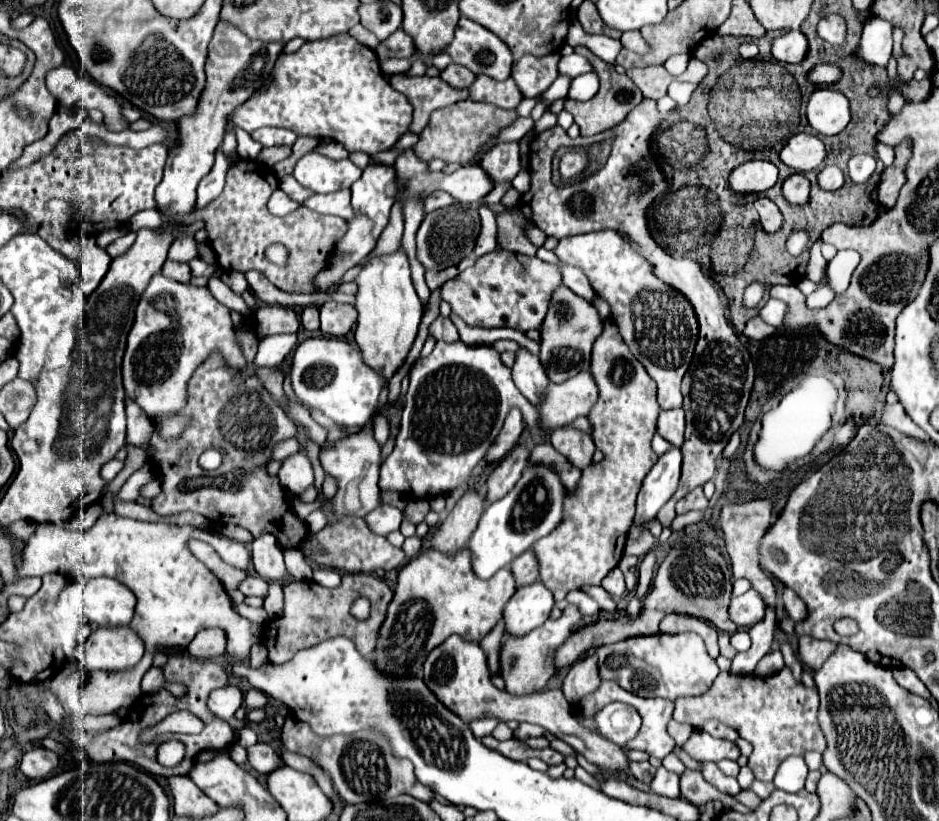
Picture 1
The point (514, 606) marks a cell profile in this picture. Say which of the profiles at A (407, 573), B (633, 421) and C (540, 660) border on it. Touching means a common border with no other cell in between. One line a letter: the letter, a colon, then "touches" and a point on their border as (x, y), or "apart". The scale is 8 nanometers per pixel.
A: touches (506, 603)
B: touches (548, 589)
C: touches (527, 632)

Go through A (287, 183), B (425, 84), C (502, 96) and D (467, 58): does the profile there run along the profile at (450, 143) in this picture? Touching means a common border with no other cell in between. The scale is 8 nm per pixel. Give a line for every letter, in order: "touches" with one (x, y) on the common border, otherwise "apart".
A: apart
B: touches (440, 108)
C: touches (491, 104)
D: apart

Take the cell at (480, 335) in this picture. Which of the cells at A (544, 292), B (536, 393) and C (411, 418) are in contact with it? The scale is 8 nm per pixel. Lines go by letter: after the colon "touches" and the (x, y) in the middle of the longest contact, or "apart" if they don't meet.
A: touches (487, 327)
B: touches (528, 351)
C: touches (474, 344)

